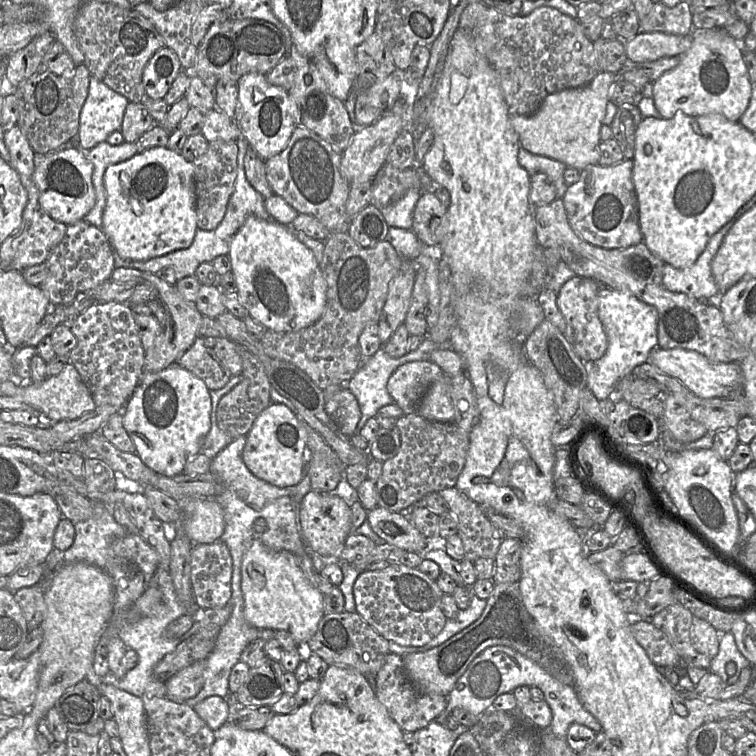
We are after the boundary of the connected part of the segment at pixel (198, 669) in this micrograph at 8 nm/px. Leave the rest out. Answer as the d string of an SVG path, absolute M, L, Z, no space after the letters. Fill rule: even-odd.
M206 660L196 661L183 668L166 682L167 698L182 703L195 697L204 684Z

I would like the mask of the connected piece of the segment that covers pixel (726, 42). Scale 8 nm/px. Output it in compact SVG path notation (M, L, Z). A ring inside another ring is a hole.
M724 28L694 29L692 44L680 63L654 81L652 99L661 118L670 119L677 113L688 116L720 115L731 122L742 117L752 92L748 71L743 60L742 43L732 38Z

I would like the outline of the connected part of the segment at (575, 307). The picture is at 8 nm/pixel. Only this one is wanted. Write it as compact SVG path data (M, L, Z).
M575 276L564 283L557 293L557 306L567 323L564 337L570 343L577 356L584 362L594 362L606 352L608 339L598 316L597 292L601 286L592 279Z

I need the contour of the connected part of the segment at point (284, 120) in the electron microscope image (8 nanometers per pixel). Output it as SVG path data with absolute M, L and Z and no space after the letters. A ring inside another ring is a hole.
M247 73L237 81L238 103L235 121L249 146L264 160L282 152L297 127L297 106L288 91L272 85L265 75Z

